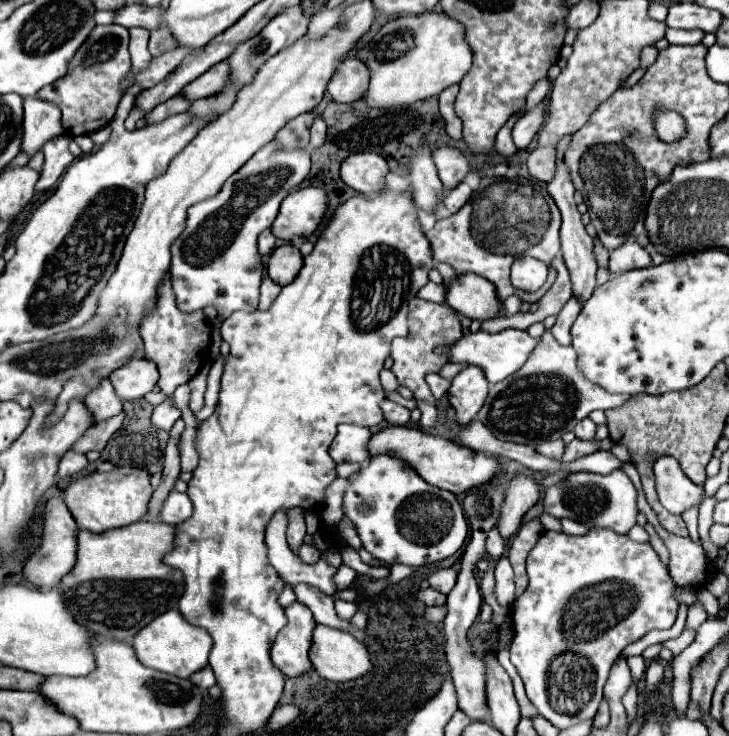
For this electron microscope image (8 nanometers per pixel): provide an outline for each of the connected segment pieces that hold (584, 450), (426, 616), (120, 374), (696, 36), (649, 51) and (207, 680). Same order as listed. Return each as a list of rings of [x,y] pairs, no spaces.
[[[574,438],[568,446],[566,446],[566,450],[564,450],[564,454],[562,454],[562,462],[572,462],[572,460],[576,460],[576,458],[580,458],[580,456],[586,456],[586,454],[592,454],[592,452],[596,452],[598,450],[598,444],[594,442],[594,440],[578,440],[578,438]]]
[[[432,606],[432,608],[424,608],[422,620],[424,620],[424,622],[442,622],[444,616],[446,616],[446,608],[442,608],[442,606]]]
[[[130,360],[126,366],[110,374],[116,394],[124,400],[144,398],[158,382],[158,368],[152,360]]]
[[[666,28],[666,40],[670,44],[698,44],[702,40],[704,32],[702,30],[674,30]]]
[[[654,46],[645,47],[640,55],[640,67],[646,70],[657,59],[659,51]]]
[[[208,666],[208,668],[202,668],[200,672],[194,672],[194,676],[190,676],[190,680],[192,680],[196,686],[200,686],[202,690],[208,690],[210,686],[216,684],[216,678],[214,678],[214,672],[212,672],[210,666]]]

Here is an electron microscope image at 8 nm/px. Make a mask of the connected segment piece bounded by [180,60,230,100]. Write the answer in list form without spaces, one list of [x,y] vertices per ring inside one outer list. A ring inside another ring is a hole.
[[[224,60],[222,64],[216,64],[214,68],[210,68],[210,72],[204,72],[202,76],[198,76],[198,80],[186,84],[186,88],[182,88],[180,94],[184,98],[188,98],[188,100],[198,100],[198,98],[214,96],[226,84],[228,74],[230,74],[230,68],[228,68],[228,62]]]

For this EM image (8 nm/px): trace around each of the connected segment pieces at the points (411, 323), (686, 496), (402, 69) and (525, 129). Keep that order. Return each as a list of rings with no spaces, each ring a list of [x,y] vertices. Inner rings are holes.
[[[414,298],[408,304],[408,336],[406,338],[394,338],[392,340],[392,372],[396,374],[398,382],[406,386],[416,400],[426,400],[430,404],[436,404],[434,396],[430,394],[430,388],[424,380],[426,374],[430,372],[440,372],[444,364],[448,364],[446,356],[438,356],[434,350],[438,346],[454,344],[454,340],[462,338],[462,324],[460,316],[444,304],[434,304],[422,298]]]
[[[662,456],[654,464],[656,474],[656,490],[662,506],[666,506],[672,514],[682,514],[688,508],[699,504],[704,493],[704,486],[694,484],[688,486],[688,476],[680,470],[680,464],[672,456]]]
[[[426,12],[418,16],[400,16],[384,24],[370,44],[366,64],[370,70],[370,84],[362,100],[368,104],[368,108],[396,108],[438,96],[444,88],[458,84],[472,66],[472,50],[464,40],[460,22],[452,20],[444,12]]]
[[[542,100],[538,106],[534,106],[524,116],[518,118],[518,122],[512,130],[512,138],[514,138],[514,144],[518,150],[524,150],[532,142],[532,138],[538,134],[538,130],[544,124],[544,114],[546,114],[546,102]]]

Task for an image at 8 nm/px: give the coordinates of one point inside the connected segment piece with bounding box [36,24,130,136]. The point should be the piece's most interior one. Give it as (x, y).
(88, 95)

